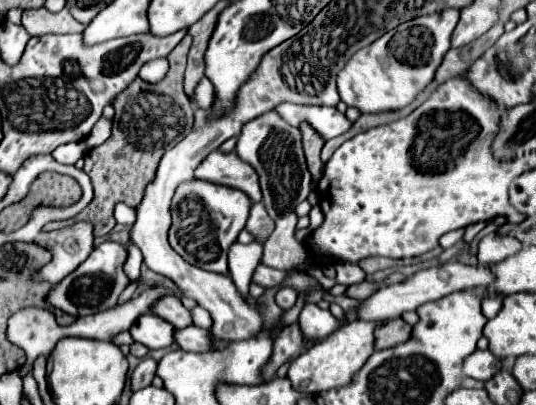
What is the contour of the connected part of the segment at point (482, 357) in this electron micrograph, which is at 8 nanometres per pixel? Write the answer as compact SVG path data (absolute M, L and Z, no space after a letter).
M475 350L463 362L463 374L481 382L491 380L501 370L501 360L495 358L489 350Z

